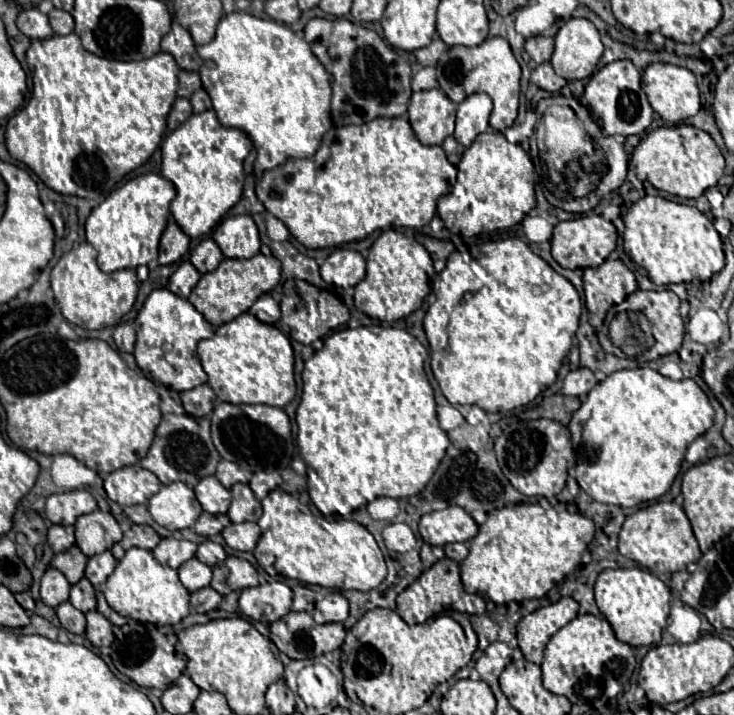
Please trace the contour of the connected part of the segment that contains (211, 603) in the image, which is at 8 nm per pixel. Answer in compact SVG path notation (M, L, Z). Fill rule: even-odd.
M204 587L190 595L190 605L196 613L210 613L210 611L218 609L220 601L222 601L222 595L218 591L214 591L212 587Z

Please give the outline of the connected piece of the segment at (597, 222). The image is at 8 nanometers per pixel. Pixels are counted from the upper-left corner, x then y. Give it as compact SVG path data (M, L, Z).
M590 213L580 219L564 221L554 227L552 235L552 257L566 269L586 269L586 267L598 267L606 261L606 257L616 249L616 227L606 221L604 217Z

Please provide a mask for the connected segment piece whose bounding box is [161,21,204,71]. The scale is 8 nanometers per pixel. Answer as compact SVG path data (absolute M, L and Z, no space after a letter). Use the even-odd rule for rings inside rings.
M176 21L172 23L172 30L163 37L161 50L170 53L176 59L178 67L184 71L198 71L204 63L196 53L196 45L190 33Z

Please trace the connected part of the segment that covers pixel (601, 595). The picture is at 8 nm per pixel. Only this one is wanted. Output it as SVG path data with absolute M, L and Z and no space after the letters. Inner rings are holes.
M640 567L604 569L596 579L594 595L600 613L612 625L612 631L620 641L632 647L650 647L660 643L670 613L670 589L656 575Z

